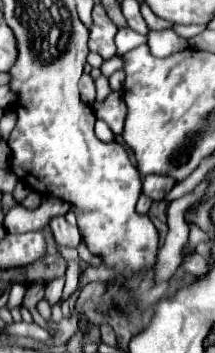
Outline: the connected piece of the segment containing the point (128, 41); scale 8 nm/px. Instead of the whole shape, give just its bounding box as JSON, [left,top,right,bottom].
[116,27,146,55]

